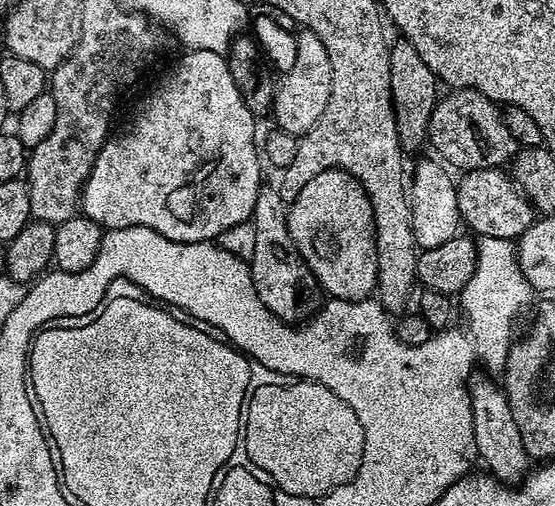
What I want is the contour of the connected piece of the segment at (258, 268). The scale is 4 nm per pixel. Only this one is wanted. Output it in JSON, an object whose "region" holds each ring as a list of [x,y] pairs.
{"region":[[[264,185],[257,193],[256,207],[250,220],[256,236],[255,250],[248,264],[260,301],[282,321],[296,323],[313,310],[313,303],[320,298],[320,290],[292,243],[287,227],[287,208],[279,188]]]}

